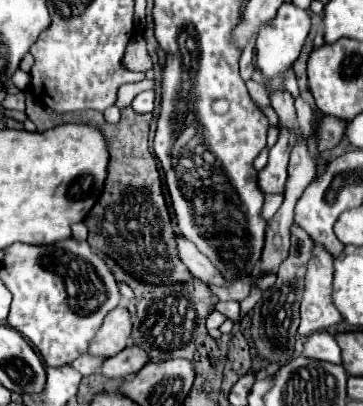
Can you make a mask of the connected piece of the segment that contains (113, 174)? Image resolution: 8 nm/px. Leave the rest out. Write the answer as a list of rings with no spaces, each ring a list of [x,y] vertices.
[[[30,90],[26,98],[26,114],[36,124],[38,132],[46,132],[66,122],[82,122],[100,128],[108,140],[110,164],[106,188],[98,204],[90,210],[90,214],[84,220],[84,224],[90,230],[88,244],[104,252],[106,256],[114,258],[130,276],[146,280],[150,284],[190,280],[190,270],[178,260],[174,248],[174,228],[170,224],[170,214],[166,208],[166,200],[162,196],[160,174],[156,168],[156,160],[150,156],[148,150],[148,130],[152,114],[134,114],[132,108],[124,108],[120,114],[120,122],[108,124],[100,112],[58,114],[46,106],[32,102]]]

